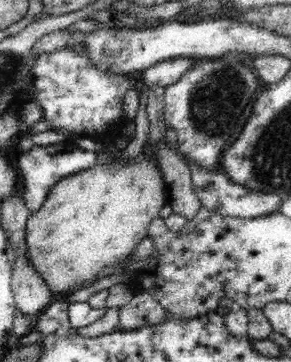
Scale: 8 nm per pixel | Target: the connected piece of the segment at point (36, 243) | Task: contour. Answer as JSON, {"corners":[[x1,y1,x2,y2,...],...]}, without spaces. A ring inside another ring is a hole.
{"corners":[[143,154,138,161,108,160,93,168,61,179,49,192,43,208,33,212,25,224,25,245,29,263,49,285,55,298,70,294,71,288,82,288,96,281,105,267,123,263,143,240,154,218,159,217,161,208,168,204,168,186,155,158]]}

